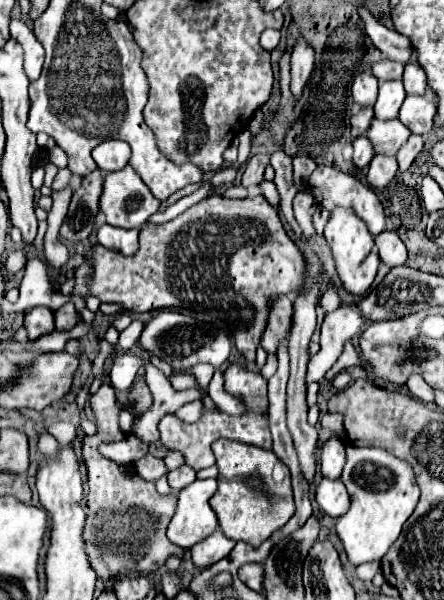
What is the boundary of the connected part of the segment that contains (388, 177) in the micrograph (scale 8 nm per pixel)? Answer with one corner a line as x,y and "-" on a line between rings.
377,154
371,160
367,180
373,188
385,188
397,174
397,158
395,156
381,156

